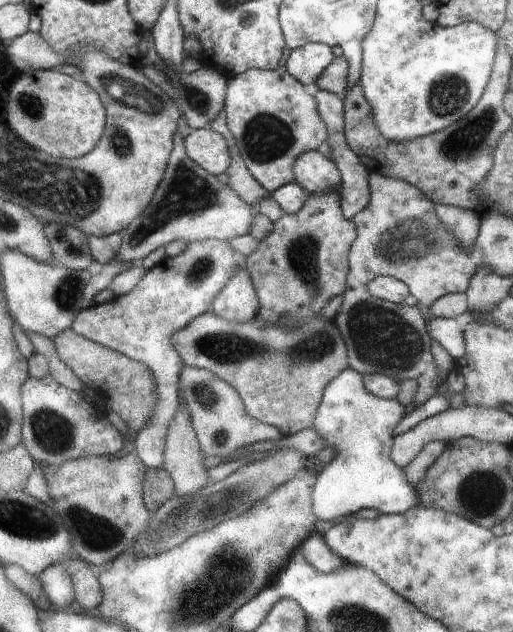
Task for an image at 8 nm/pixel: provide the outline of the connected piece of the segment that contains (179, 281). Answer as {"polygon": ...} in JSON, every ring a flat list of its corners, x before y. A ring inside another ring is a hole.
{"polygon":[[205,238,187,242,186,248,175,257,165,257,163,262,153,266,142,277,139,283,125,295,116,296,112,301,94,304,83,311,71,326,74,332,101,344,110,350,115,350,136,362,145,364,152,373,155,382,155,405,149,421,137,432,135,450,146,467,159,469,163,466,163,452,165,438,171,420,176,416,176,411,181,406,182,397,179,395,179,374,183,369,183,359,179,357,176,348,171,345,174,333,190,324,195,317,212,312,213,302,219,296,224,285,236,276,237,271,246,268,245,257,242,253,235,251,230,243,226,241]]}

